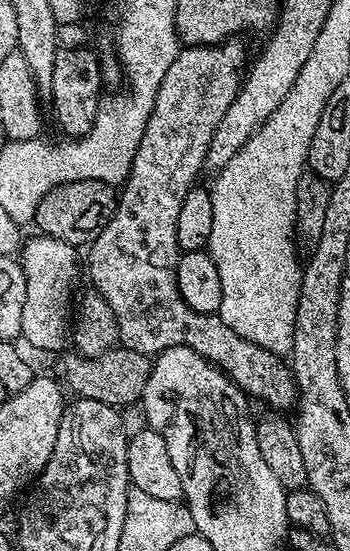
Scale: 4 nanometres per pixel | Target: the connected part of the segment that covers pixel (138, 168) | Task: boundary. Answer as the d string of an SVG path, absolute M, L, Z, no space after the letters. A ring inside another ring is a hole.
M232 37L223 40L221 45L187 45L179 50L173 65L169 65L165 78L161 80L161 87L157 89L153 111L149 113L141 145L133 157L131 172L122 184L115 214L89 245L88 251L91 252L85 255L85 267L91 270L91 283L95 286L92 288L107 301L109 309L113 309L119 330L118 342L122 346L133 349L133 353L152 357L170 347L193 349L212 365L220 367L243 390L244 395L268 403L271 406L268 408L276 412L287 413L297 403L295 378L290 366L280 356L261 349L259 345L253 345L251 341L245 341L243 337L237 337L237 333L225 325L218 313L202 315L189 309L177 289L177 265L181 254L177 245L177 217L181 217L181 205L185 205L185 197L196 186L198 179L195 178L199 170L204 170L209 141L213 141L213 133L217 125L221 125L225 109L233 105L235 94L245 78L249 55L247 59L247 51L239 42L238 38Z

